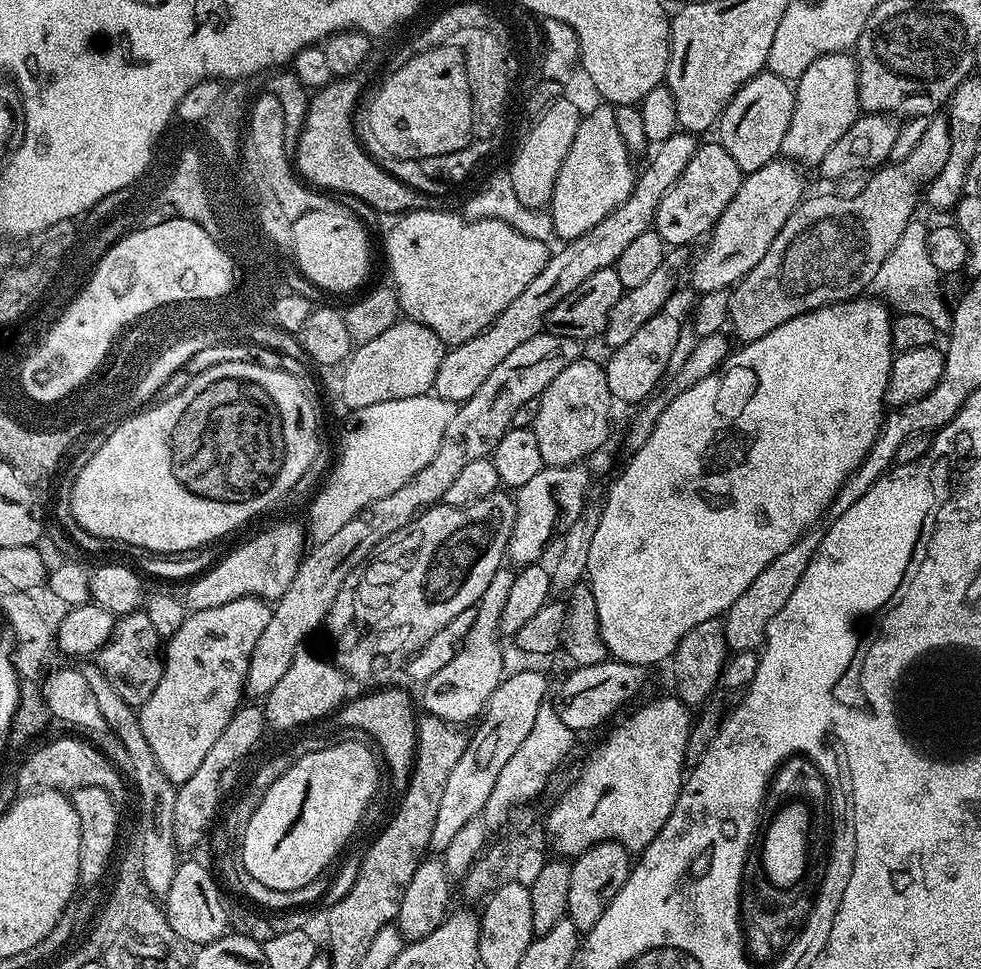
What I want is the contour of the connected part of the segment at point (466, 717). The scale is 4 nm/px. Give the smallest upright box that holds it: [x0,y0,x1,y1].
[422,566,516,726]

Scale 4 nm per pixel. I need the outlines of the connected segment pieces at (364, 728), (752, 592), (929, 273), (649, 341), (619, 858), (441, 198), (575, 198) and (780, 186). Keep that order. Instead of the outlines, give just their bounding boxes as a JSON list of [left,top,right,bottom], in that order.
[[338,686,418,790],[723,530,821,653],[871,218,950,327],[604,310,680,405],[567,840,633,934],[294,71,462,218],[550,106,637,241],[692,158,805,293]]

